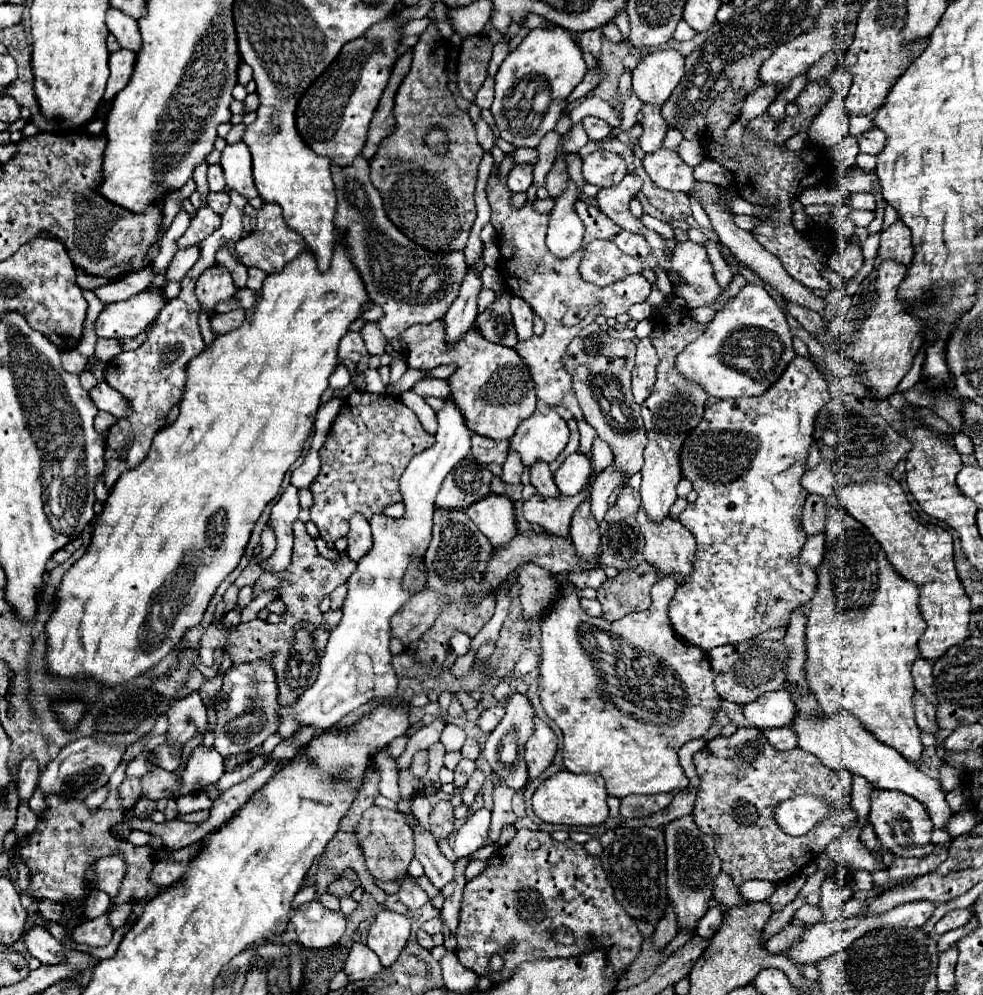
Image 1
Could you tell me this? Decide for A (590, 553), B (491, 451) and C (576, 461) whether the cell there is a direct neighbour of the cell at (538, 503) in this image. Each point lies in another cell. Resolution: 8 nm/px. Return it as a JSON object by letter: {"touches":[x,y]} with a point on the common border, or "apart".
{"A":{"touches":[573,515]},"B":"apart","C":{"touches":[574,494]}}

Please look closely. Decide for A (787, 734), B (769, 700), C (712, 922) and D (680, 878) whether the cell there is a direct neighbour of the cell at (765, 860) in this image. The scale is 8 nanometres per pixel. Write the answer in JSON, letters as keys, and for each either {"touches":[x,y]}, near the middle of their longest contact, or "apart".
{"A":{"touches":[774,746]},"B":{"touches":[757,727]},"C":"apart","D":{"touches":[710,835]}}

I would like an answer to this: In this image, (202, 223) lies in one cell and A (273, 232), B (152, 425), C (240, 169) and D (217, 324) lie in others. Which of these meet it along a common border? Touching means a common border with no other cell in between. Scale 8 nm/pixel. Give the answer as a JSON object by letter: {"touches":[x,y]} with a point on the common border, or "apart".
{"A":"apart","B":{"touches":[212,232]},"C":"apart","D":"apart"}

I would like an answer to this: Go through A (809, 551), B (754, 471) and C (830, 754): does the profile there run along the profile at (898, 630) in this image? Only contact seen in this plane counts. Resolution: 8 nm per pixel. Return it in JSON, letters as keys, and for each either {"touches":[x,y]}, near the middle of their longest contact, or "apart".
{"A":{"touches":[824,550]},"B":{"touches":[816,588]},"C":{"touches":[871,732]}}

